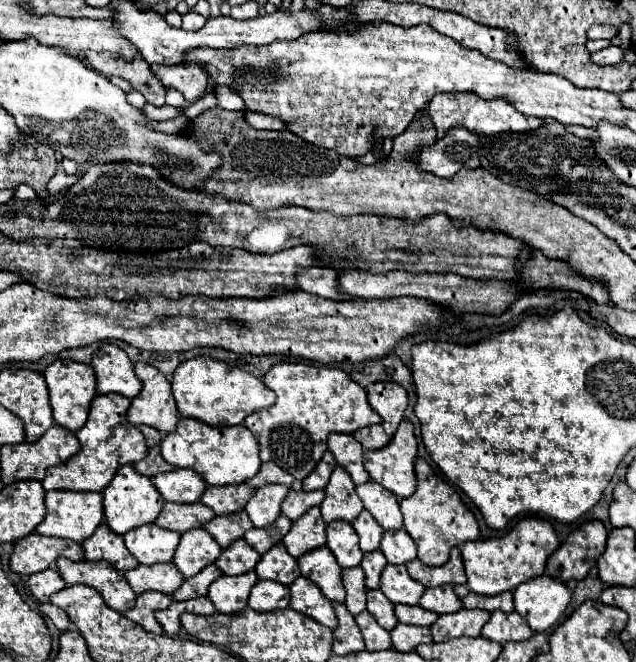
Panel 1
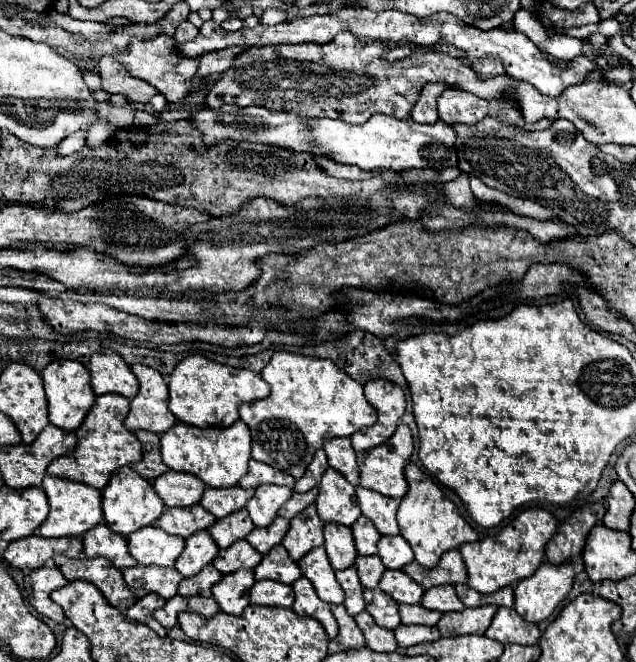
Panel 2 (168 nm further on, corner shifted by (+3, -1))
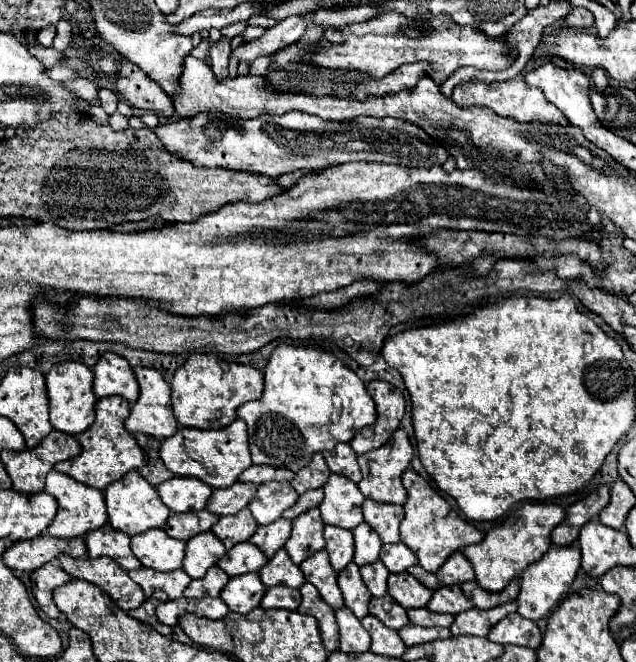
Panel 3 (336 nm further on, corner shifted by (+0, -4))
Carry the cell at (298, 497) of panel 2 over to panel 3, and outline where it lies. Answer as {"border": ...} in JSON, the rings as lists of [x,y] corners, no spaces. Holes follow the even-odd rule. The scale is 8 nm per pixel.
{"border":[[[317,488],[317,490],[309,490],[309,492],[301,494],[299,500],[297,500],[291,508],[287,508],[287,510],[283,512],[283,518],[293,520],[293,518],[297,518],[299,514],[303,514],[303,512],[307,512],[307,510],[319,506],[321,500],[323,500],[323,490],[321,490],[321,488]]]}

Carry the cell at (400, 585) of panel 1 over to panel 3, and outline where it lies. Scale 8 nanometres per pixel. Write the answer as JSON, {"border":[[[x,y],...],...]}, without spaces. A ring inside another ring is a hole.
{"border":[[[409,572],[401,574],[391,574],[389,576],[389,590],[387,594],[401,604],[403,608],[425,608],[427,602],[431,600],[433,590],[423,586],[417,578],[413,578]]]}

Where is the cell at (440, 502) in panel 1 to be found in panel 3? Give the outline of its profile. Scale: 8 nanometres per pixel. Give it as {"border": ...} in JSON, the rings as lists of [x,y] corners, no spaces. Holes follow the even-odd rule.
{"border":[[[407,468],[403,474],[403,486],[407,490],[407,502],[403,504],[405,518],[399,528],[401,542],[419,558],[419,564],[427,572],[437,572],[453,552],[481,542],[483,534],[475,526],[461,520],[457,512],[447,504],[447,500],[441,498],[413,468]]]}

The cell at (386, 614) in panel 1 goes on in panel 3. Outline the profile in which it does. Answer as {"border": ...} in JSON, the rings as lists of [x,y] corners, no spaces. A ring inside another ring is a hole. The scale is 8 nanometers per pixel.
{"border":[[[391,596],[373,598],[369,604],[369,614],[377,616],[387,628],[393,628],[393,630],[401,630],[403,626],[409,624],[407,610],[397,602],[393,602]]]}

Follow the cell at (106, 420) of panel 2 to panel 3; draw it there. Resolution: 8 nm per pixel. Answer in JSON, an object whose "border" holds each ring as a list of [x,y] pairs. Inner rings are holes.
{"border":[[[117,396],[101,398],[95,406],[95,414],[97,414],[95,422],[85,432],[75,436],[81,444],[81,454],[77,458],[57,464],[55,470],[75,478],[81,484],[105,490],[111,482],[121,480],[129,470],[145,466],[145,452],[141,450],[133,434],[129,434],[123,426],[125,418],[129,416],[129,404],[123,398],[117,398]]]}

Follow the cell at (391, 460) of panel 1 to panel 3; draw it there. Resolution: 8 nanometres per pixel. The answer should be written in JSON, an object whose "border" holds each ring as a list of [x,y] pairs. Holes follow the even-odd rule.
{"border":[[[399,428],[385,446],[359,456],[359,466],[361,466],[363,478],[361,478],[361,482],[357,486],[363,492],[363,496],[369,498],[369,500],[375,500],[375,502],[403,504],[405,498],[407,498],[407,492],[405,492],[403,484],[401,484],[401,474],[409,468],[411,458],[413,458],[413,446],[411,446],[411,442],[409,442],[403,428]]]}

